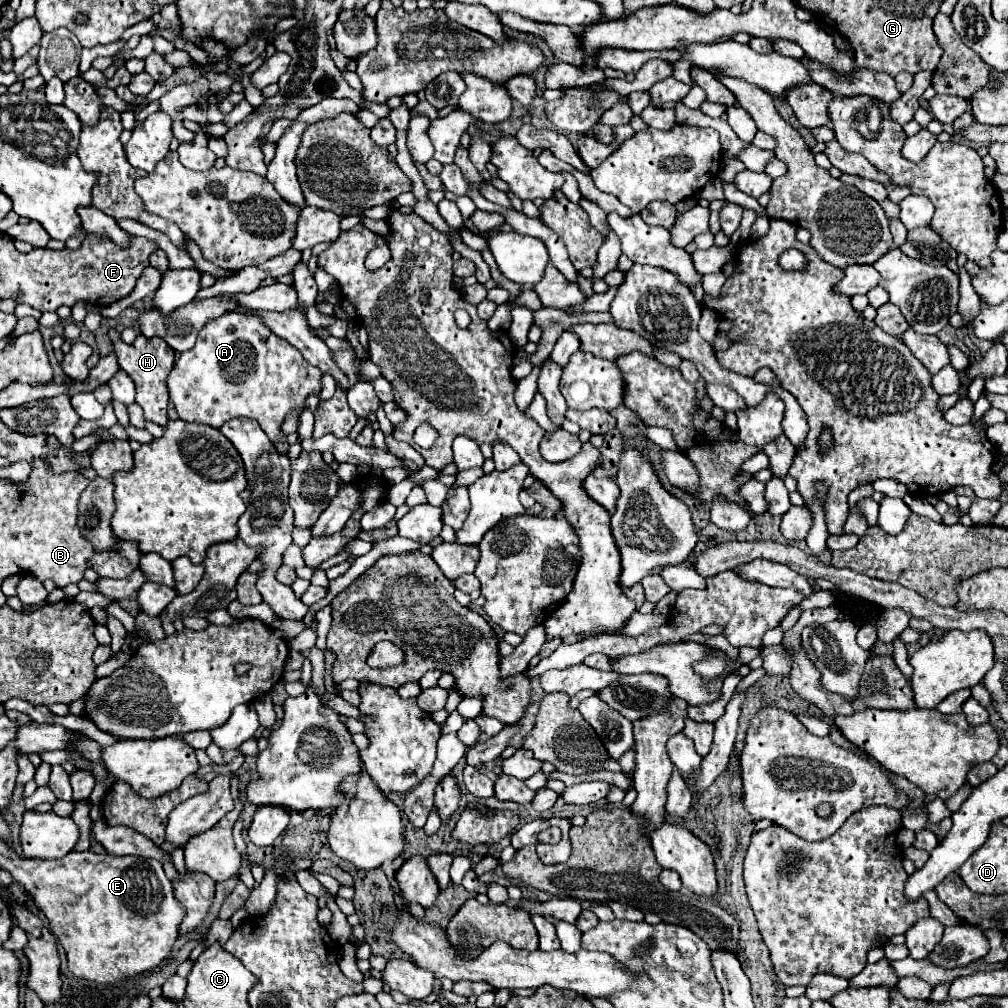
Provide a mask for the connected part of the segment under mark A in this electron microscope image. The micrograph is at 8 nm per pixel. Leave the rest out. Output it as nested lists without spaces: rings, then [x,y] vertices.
[[[227,312],[219,320],[209,322],[197,336],[197,344],[193,350],[179,354],[173,370],[167,376],[167,390],[173,402],[177,416],[185,422],[201,422],[213,428],[221,428],[227,420],[233,418],[251,418],[257,420],[263,432],[269,436],[271,444],[275,444],[277,452],[287,454],[289,442],[281,432],[281,424],[287,412],[305,408],[305,398],[311,392],[321,390],[321,370],[305,362],[301,352],[293,348],[287,340],[273,336],[269,328],[261,324],[257,316],[241,316],[237,312]]]

